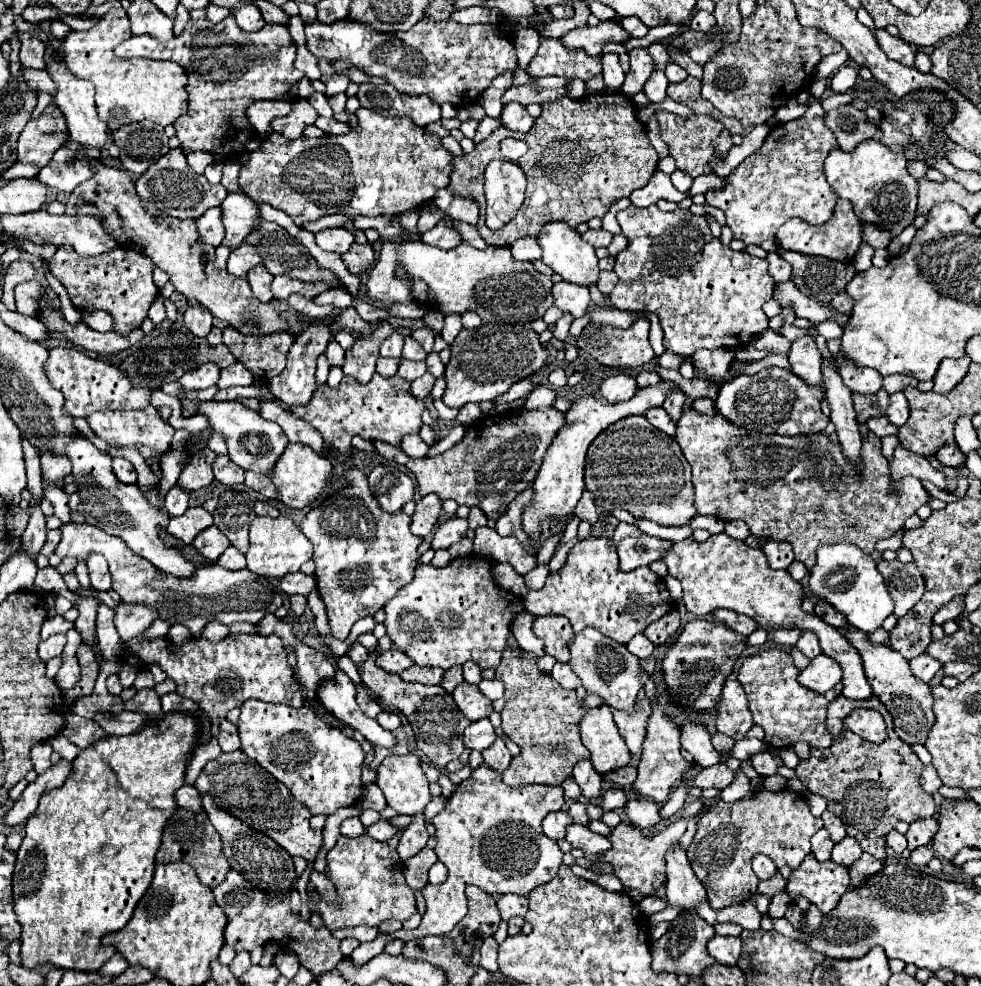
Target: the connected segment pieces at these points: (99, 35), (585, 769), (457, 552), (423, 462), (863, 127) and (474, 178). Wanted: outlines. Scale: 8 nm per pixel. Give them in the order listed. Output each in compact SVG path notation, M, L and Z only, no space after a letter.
M112 8L110 12L106 12L100 22L90 28L88 32L70 32L66 36L66 40L62 42L62 54L64 54L64 62L68 64L68 70L84 80L90 80L96 88L96 108L98 108L98 116L108 124L108 128L120 128L124 124L132 124L132 122L154 122L160 126L168 126L174 124L174 120L178 116L182 116L184 112L188 112L188 92L186 92L186 84L188 84L188 76L184 72L182 66L174 64L174 62L152 62L146 58L116 58L114 56L114 48L128 40L132 36L130 30L130 20L126 16L124 8Z
M580 760L580 764L576 764L572 776L574 776L576 784L580 786L582 796L586 800L600 798L600 794L602 794L602 776L594 770L590 760Z
M464 538L456 544L452 544L452 548L448 548L448 552L454 556L454 558L464 558L464 556L470 556L472 554L472 540Z
M542 406L538 410L516 408L504 414L492 414L468 426L464 438L450 450L434 458L420 458L416 464L414 458L396 446L382 442L374 444L378 454L382 454L386 460L406 466L416 476L420 496L434 492L442 500L452 498L468 508L478 506L490 520L498 520L516 500L516 496L534 482L544 454L564 422L564 414L552 406Z
M838 106L836 110L828 110L824 120L844 152L852 152L852 148L868 138L874 138L878 132L878 128L868 120L866 112L854 106Z
M606 92L588 94L580 100L564 98L544 104L544 112L536 118L532 132L524 134L528 152L518 160L518 166L524 170L528 180L526 198L516 218L504 228L492 232L484 224L484 168L490 160L502 160L500 142L514 136L518 134L500 126L486 140L476 144L470 154L454 156L448 190L476 198L480 206L480 220L476 228L490 246L510 246L524 236L538 238L542 224L548 220L564 220L568 226L576 228L594 216L604 216L616 200L628 198L634 190L644 188L658 166L658 154L646 136L646 128L636 118L634 104L626 96Z

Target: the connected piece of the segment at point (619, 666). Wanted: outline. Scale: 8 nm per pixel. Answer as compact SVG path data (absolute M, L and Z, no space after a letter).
M584 628L582 632L574 634L574 638L568 642L568 648L570 648L568 664L572 672L576 672L576 676L582 680L588 692L602 696L606 704L616 710L630 712L634 708L636 694L642 688L642 676L640 676L642 668L640 668L640 660L632 656L626 646L608 640L596 628Z

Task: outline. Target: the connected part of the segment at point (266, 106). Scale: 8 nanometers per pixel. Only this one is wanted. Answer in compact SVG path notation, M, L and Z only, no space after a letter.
M260 100L256 104L250 104L250 108L246 112L246 118L252 124L252 128L264 138L264 136L268 136L272 132L270 130L270 120L278 118L278 116L286 116L290 110L292 110L290 102Z

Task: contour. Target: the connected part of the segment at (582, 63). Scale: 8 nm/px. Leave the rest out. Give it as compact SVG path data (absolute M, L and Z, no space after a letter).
M546 38L540 42L536 56L530 60L526 68L528 76L562 76L566 80L580 78L590 80L592 76L602 72L600 56L584 56L584 52L568 52L560 40Z

